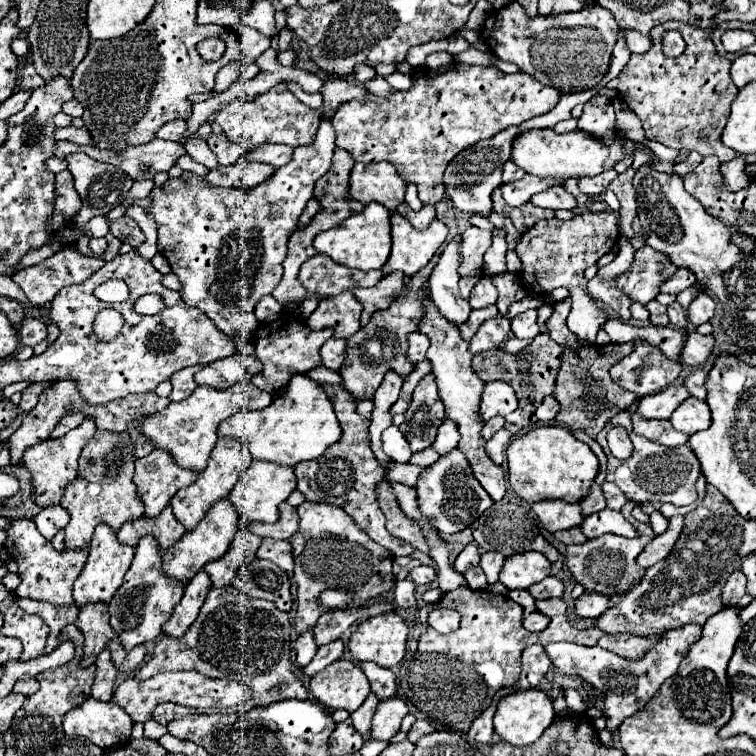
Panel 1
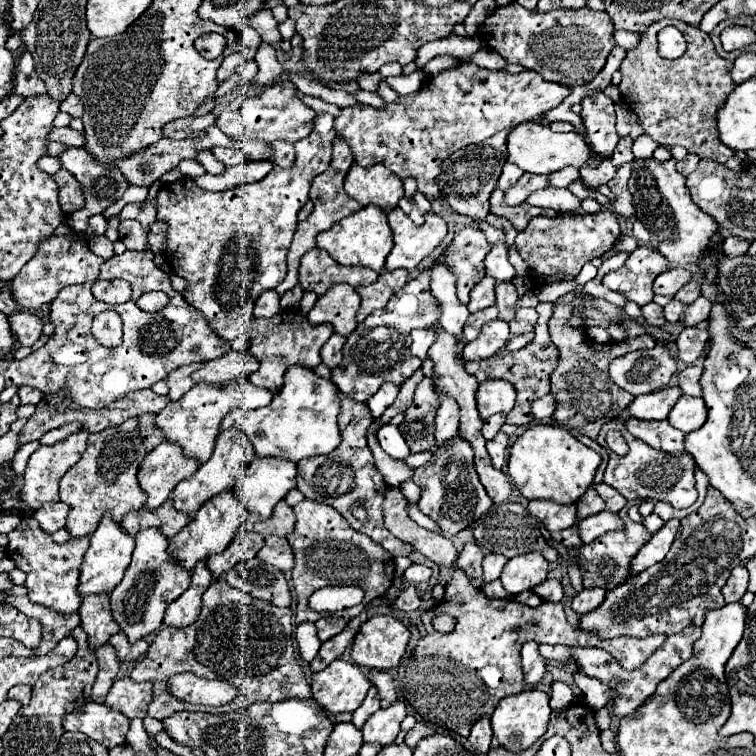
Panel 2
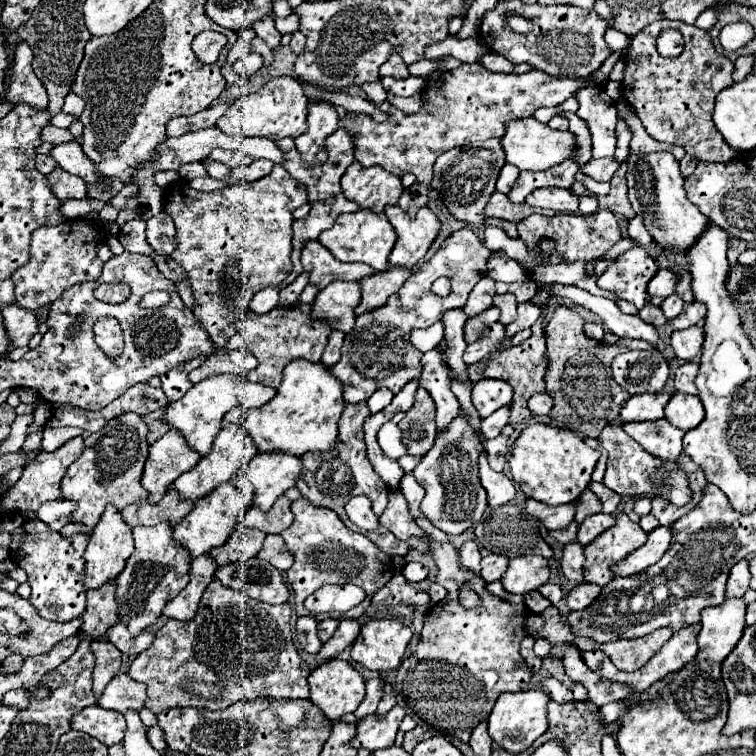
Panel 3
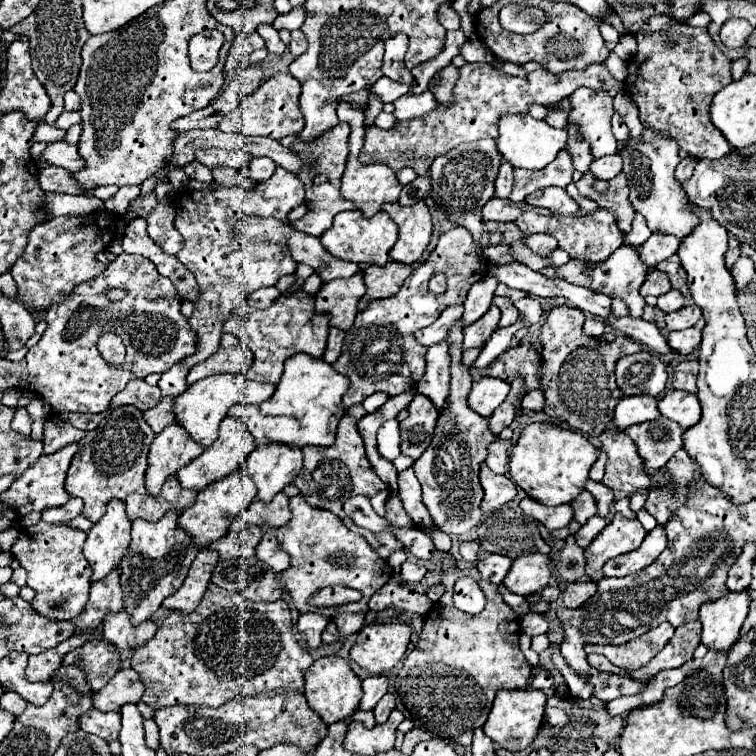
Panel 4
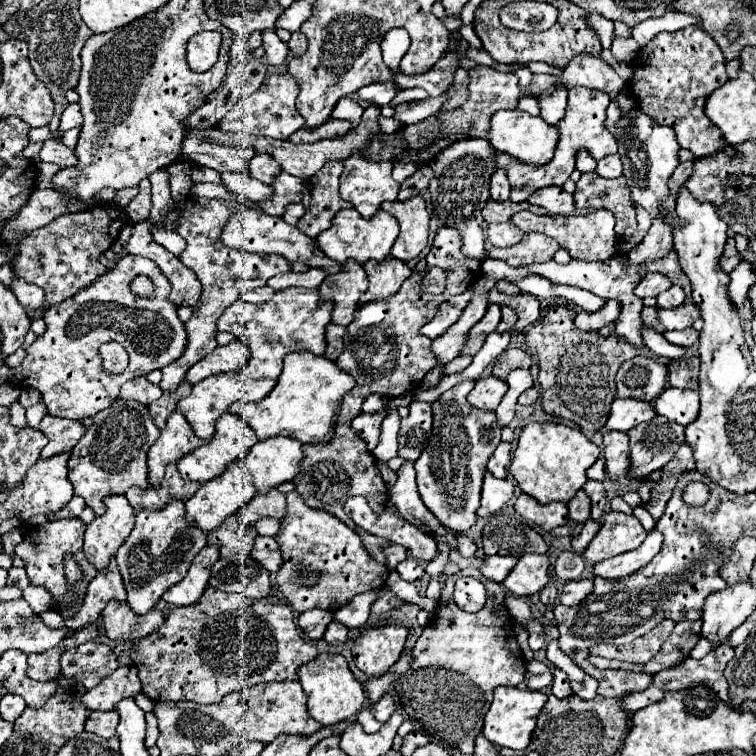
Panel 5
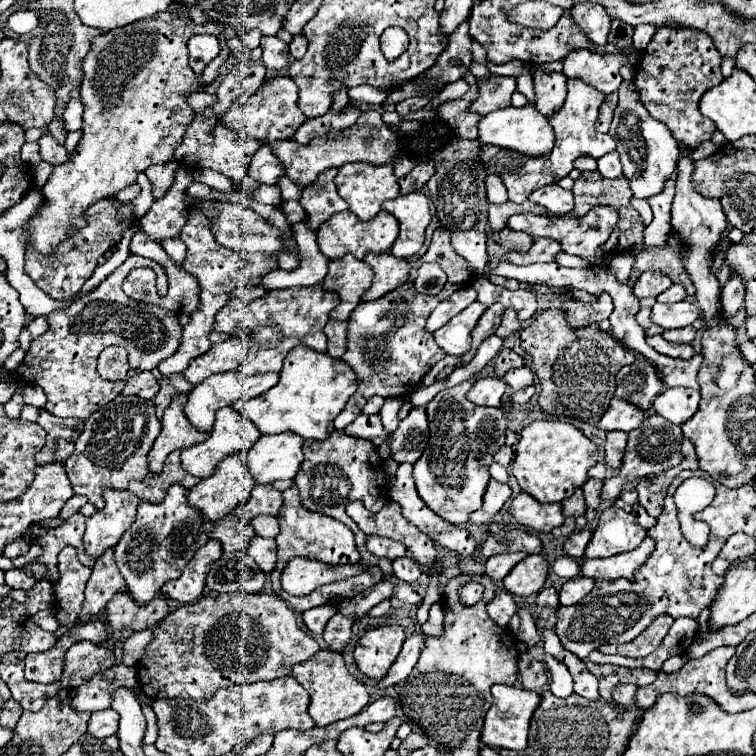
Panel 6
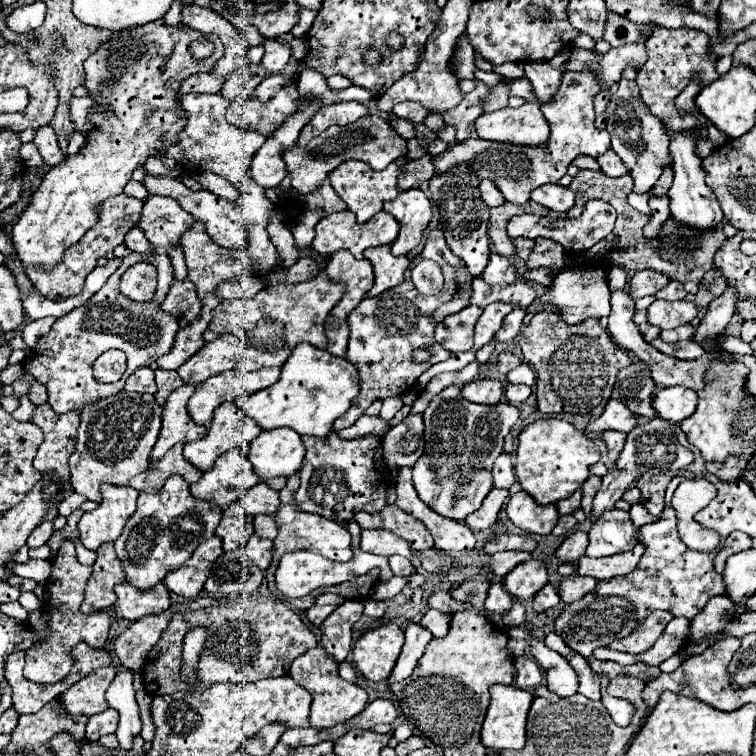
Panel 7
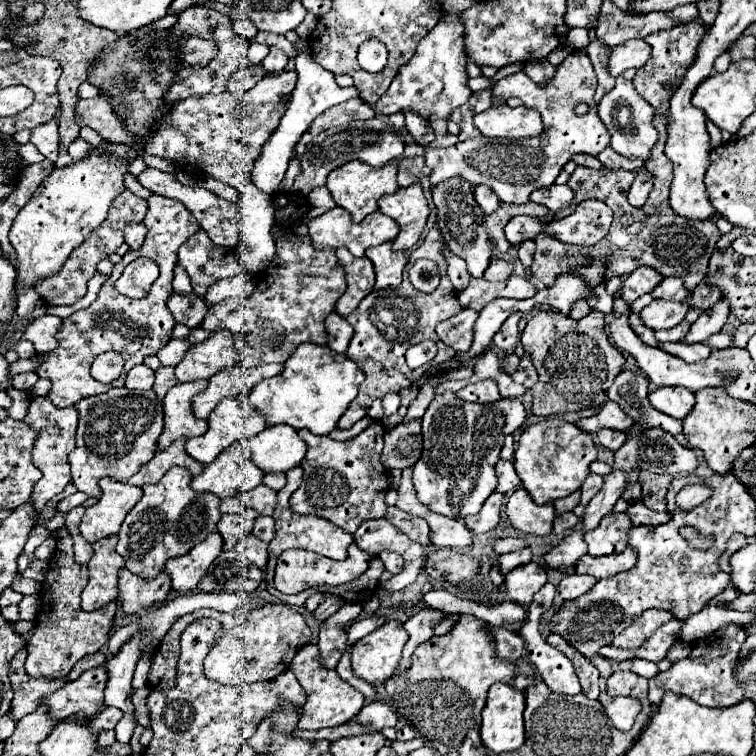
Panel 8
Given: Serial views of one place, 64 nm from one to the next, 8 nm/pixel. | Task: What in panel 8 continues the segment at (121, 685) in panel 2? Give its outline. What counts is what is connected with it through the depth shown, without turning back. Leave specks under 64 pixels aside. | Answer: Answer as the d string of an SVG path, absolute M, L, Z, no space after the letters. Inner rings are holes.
M98 666L82 672L80 678L64 684L64 688L58 688L52 696L44 696L42 704L48 708L48 716L52 716L52 720L64 720L78 712L92 718L104 700L104 686L106 670L104 666Z

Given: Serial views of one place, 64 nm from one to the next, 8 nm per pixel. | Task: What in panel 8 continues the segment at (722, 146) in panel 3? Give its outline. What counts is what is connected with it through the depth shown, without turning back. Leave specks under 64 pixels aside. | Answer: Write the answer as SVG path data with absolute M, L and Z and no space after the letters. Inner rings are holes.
M692 20L692 22L686 22L686 24L678 24L678 26L670 28L670 30L660 30L660 32L648 34L644 38L652 46L652 54L650 54L650 60L636 72L632 82L634 82L636 90L638 90L638 94L648 104L652 104L658 114L668 114L668 100L672 96L672 90L664 90L662 86L668 80L674 80L674 86L680 84L682 74L692 64L692 60L696 56L696 48L698 48L704 34L706 34L706 28L700 24L700 20Z

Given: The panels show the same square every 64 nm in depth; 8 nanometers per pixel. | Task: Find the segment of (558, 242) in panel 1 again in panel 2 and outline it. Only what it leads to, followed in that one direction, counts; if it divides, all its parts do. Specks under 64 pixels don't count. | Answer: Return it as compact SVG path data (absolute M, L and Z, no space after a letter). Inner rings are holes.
M600 210L596 214L564 214L564 216L556 216L556 218L544 218L544 216L534 216L528 226L524 230L518 232L516 236L516 250L518 254L528 262L528 266L532 270L536 270L538 274L554 274L556 270L564 270L568 278L574 278L580 268L584 266L584 262L602 256L606 250L610 250L614 246L614 242L620 238L620 226L616 220L616 214L610 210Z

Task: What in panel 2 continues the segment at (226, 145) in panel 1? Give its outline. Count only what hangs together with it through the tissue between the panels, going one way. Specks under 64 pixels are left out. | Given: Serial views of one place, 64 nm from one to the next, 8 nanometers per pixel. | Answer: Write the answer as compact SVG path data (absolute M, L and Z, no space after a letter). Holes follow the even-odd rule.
M212 148L212 154L224 164L224 166L236 166L240 162L246 162L246 156L242 150L236 148Z

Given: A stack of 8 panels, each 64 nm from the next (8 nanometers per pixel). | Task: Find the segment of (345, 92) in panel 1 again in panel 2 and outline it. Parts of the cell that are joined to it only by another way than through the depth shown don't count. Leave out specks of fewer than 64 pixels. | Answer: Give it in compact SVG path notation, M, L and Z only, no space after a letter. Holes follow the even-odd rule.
M360 90L360 92L356 94L356 98L358 98L358 100L362 100L362 104L374 106L374 108L382 108L382 106L384 106L384 100L382 100L380 96L372 94L372 92L364 92L364 90Z

